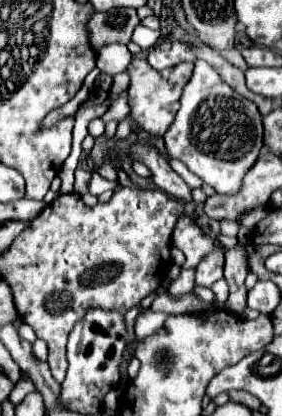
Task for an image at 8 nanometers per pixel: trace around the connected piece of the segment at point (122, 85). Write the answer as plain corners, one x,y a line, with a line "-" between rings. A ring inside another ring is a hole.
125,71
123,73
119,73
113,77
112,88
110,89
110,94
115,101
118,99
120,94
127,90
130,84
130,77
128,73

